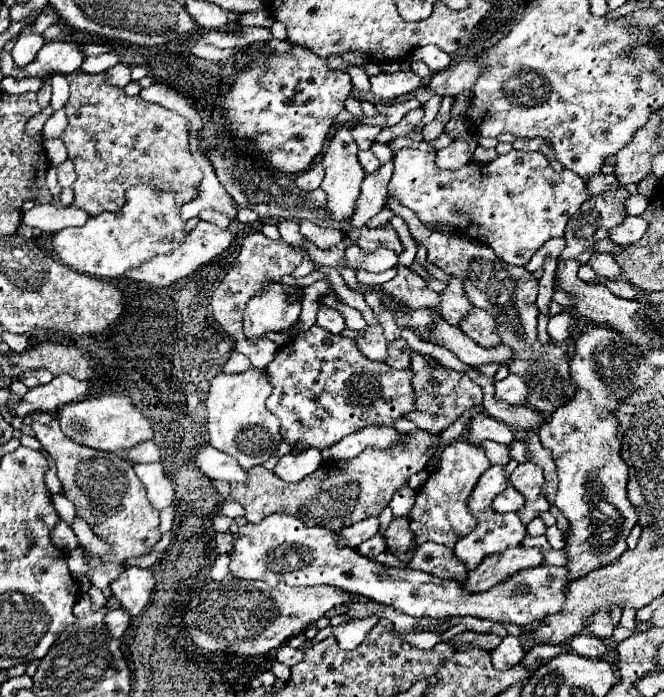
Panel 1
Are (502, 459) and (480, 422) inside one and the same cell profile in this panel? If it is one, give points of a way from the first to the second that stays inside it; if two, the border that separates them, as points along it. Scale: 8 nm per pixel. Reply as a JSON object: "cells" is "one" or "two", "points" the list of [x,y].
{"cells":"two","points":[[482,446],[484,444],[484,441],[487,440],[495,441],[496,443],[501,443],[502,445],[508,446]]}

